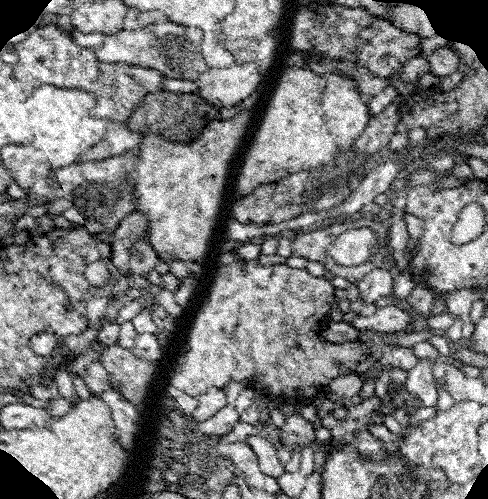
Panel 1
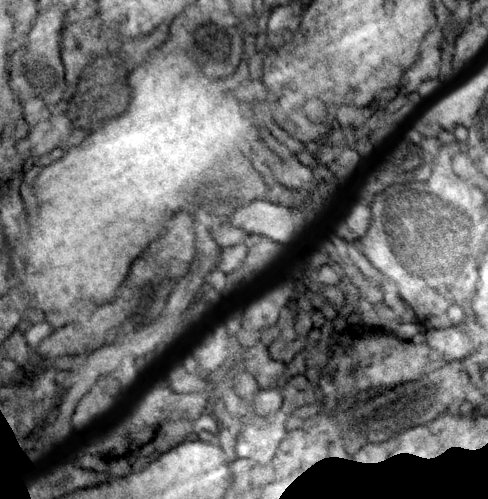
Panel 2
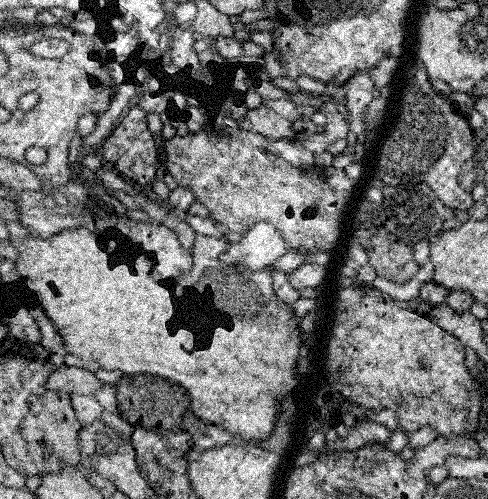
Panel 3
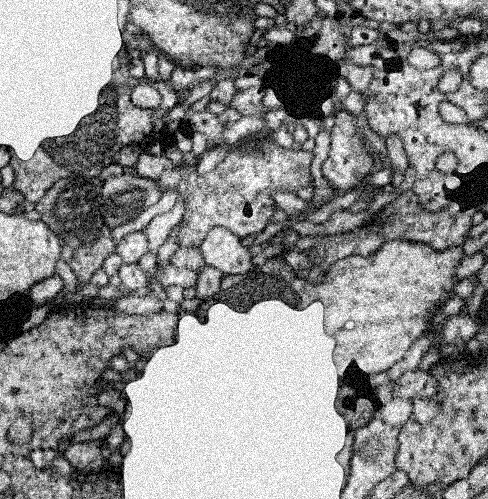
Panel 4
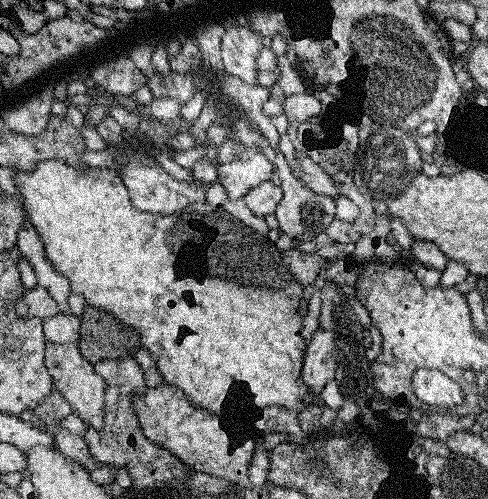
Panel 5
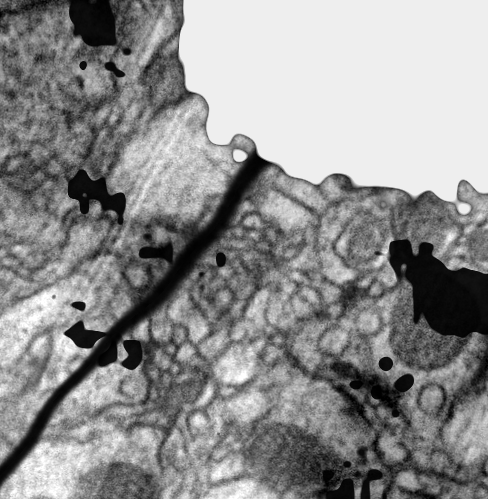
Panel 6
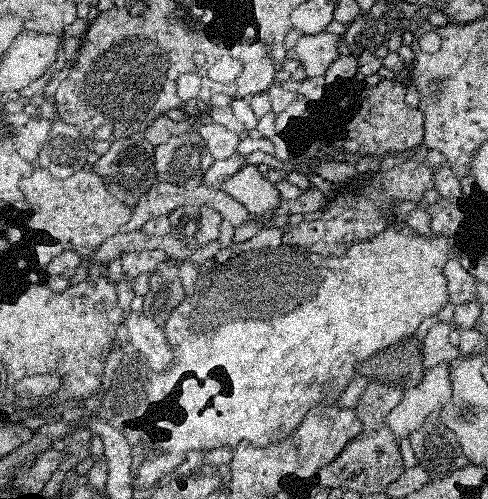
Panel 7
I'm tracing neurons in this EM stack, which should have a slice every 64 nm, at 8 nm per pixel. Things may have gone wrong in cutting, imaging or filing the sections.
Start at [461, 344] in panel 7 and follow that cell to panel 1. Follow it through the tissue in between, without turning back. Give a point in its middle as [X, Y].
[222, 86]

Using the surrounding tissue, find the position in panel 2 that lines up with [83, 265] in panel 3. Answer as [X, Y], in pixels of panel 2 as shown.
[96, 257]

